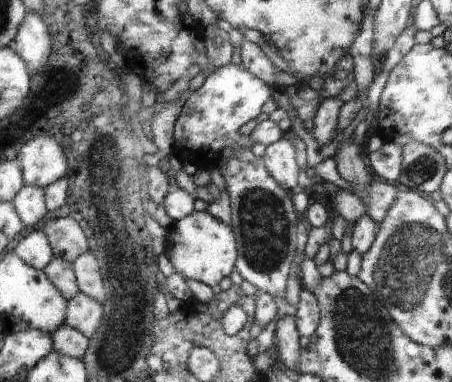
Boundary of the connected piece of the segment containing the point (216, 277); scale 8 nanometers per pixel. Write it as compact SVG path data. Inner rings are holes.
M194 211L172 225L168 236L172 267L183 279L202 281L210 287L218 285L224 277L234 271L234 261L238 261L238 242L231 223L224 223L212 213Z

